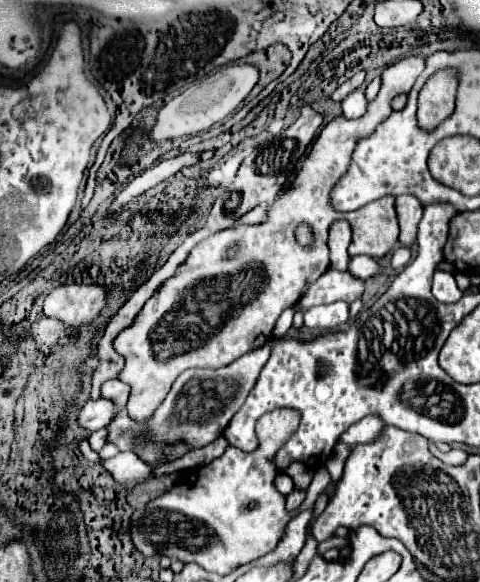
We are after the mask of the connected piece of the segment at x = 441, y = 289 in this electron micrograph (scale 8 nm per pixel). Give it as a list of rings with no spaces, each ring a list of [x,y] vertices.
[[[437,269],[433,275],[433,295],[443,303],[456,303],[464,293],[458,288],[453,274]]]

